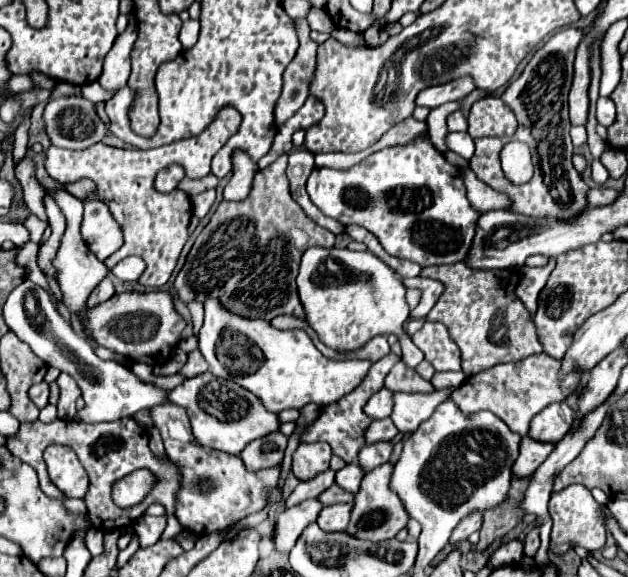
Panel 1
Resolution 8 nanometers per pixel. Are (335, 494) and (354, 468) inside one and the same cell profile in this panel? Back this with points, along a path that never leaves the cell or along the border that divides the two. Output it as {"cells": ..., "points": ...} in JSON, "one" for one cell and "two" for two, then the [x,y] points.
{"cells":"two","points":[[335,482],[338,485],[341,485],[342,489],[345,489],[346,491],[355,494]]}

